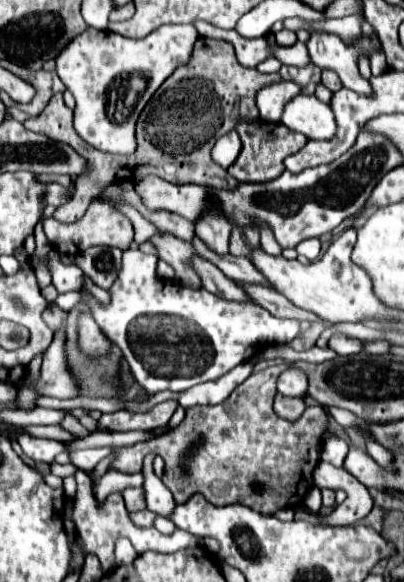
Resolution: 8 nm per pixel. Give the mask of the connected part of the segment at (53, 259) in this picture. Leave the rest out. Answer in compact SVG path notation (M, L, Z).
M50 250L48 256L48 270L52 274L52 284L58 292L80 292L84 286L84 274L74 264L64 264L56 250Z

